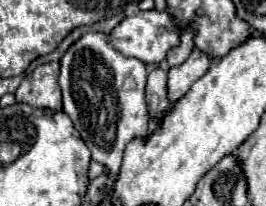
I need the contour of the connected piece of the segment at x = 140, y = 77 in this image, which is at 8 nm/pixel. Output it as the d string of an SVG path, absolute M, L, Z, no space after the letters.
M90 32L84 34L78 42L74 42L66 56L60 60L60 88L62 88L62 100L64 100L64 114L72 120L74 128L80 132L82 140L88 144L92 152L92 160L104 164L110 168L110 176L116 178L122 162L122 152L126 144L140 136L144 138L148 134L148 110L144 100L144 86L146 86L146 66L136 58L126 58L118 50L110 46L110 36L102 32Z

